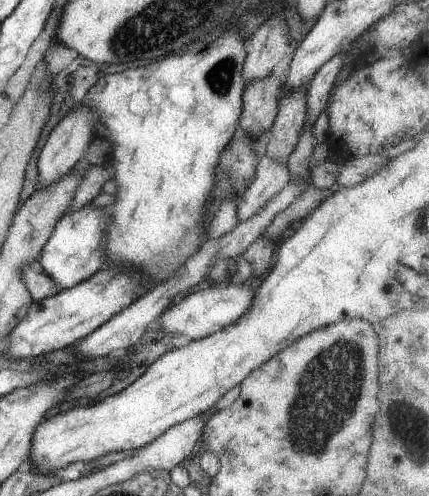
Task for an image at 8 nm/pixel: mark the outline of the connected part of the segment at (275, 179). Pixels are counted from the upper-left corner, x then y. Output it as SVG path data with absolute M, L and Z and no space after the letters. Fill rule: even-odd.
M260 154L254 181L238 200L237 216L240 221L249 220L263 204L274 197L292 180L289 167L265 154Z

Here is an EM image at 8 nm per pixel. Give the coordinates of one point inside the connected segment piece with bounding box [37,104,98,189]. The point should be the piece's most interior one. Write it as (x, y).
(68, 142)

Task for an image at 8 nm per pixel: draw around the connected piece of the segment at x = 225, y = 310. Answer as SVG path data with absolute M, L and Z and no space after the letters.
M254 280L229 286L202 285L180 297L158 319L162 322L159 331L186 334L192 340L202 339L219 332L237 322L251 307L255 300L256 283Z

